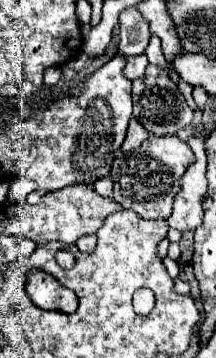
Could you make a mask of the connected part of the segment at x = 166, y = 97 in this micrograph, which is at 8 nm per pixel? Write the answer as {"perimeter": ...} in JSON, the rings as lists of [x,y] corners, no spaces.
{"perimeter":[[[149,64],[143,78],[133,80],[133,116],[151,134],[177,134],[183,126],[193,120],[193,110],[187,106],[177,84],[169,80],[167,70]]]}

